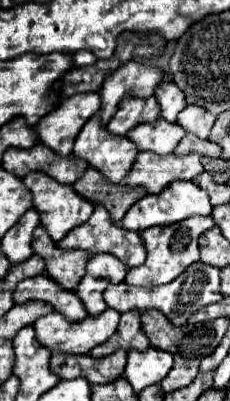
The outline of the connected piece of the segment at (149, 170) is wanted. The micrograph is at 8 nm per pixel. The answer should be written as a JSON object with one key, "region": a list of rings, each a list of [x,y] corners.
{"region":[[[139,153],[131,171],[125,177],[125,183],[135,187],[143,185],[149,193],[163,191],[175,179],[193,179],[203,171],[201,155],[189,153],[177,157],[175,153],[159,157],[157,153]]]}

